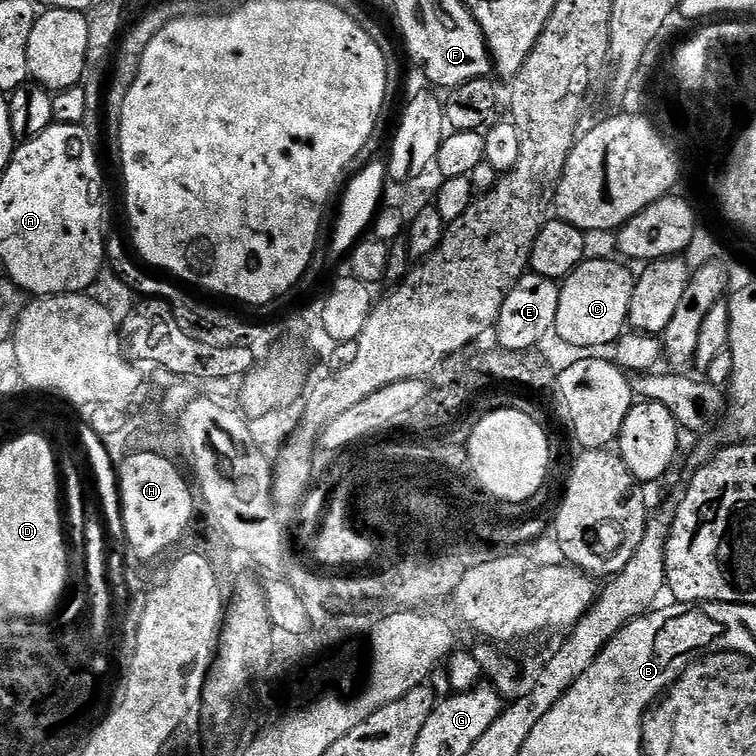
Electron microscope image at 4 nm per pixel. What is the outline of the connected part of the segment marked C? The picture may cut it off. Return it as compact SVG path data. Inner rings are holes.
M584 259L560 284L558 318L554 329L564 344L572 348L604 348L615 345L629 327L630 298L636 276L627 263L616 260Z

